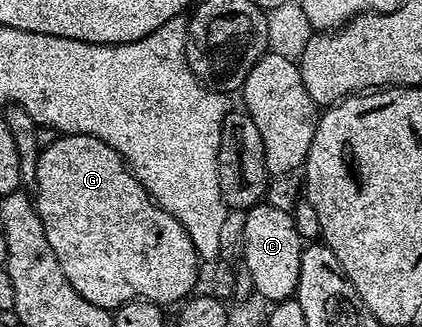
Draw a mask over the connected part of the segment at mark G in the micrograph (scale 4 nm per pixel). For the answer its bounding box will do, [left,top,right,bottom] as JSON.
[34,134,198,310]

